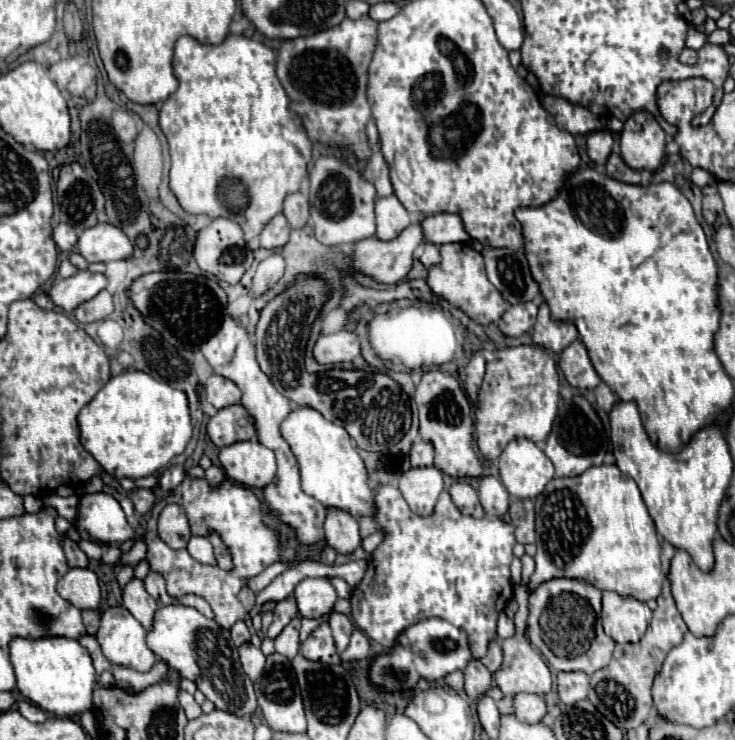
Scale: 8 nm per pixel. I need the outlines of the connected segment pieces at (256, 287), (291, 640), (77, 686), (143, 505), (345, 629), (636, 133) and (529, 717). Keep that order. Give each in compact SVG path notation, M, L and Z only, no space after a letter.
M272 254L270 258L262 260L254 274L254 280L250 286L250 296L252 298L262 296L268 288L272 288L282 278L282 274L284 274L284 258L280 254Z
M294 618L294 620L280 632L280 636L274 640L278 654L282 654L282 656L294 660L294 656L298 654L298 648L300 648L300 634L298 634L298 630L300 630L300 620Z
M46 636L36 640L12 638L10 662L16 674L16 690L42 710L56 716L72 716L92 708L96 674L90 654L78 644L78 640L70 640L64 636Z
M138 488L138 490L134 490L134 492L130 494L130 500L132 500L132 504L134 504L136 514L140 514L140 516L148 514L148 512L152 510L152 506L154 506L154 494L152 494L152 490Z
M332 612L332 614L330 614L328 624L330 624L330 628L332 628L338 654L342 654L342 650L346 650L346 646L348 646L348 642L350 642L350 634L352 634L352 630L354 630L354 624L350 622L348 616L338 614L338 612Z
M634 112L620 134L620 152L624 162L634 170L658 170L664 160L666 142L664 130L658 126L656 118L646 112Z
M516 694L514 696L514 716L526 724L538 724L546 716L546 702L538 694Z

